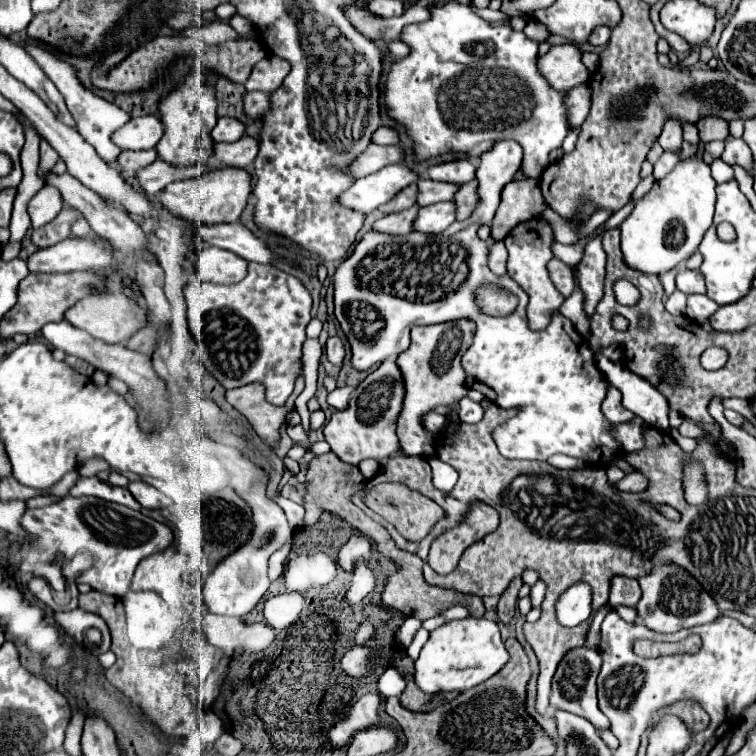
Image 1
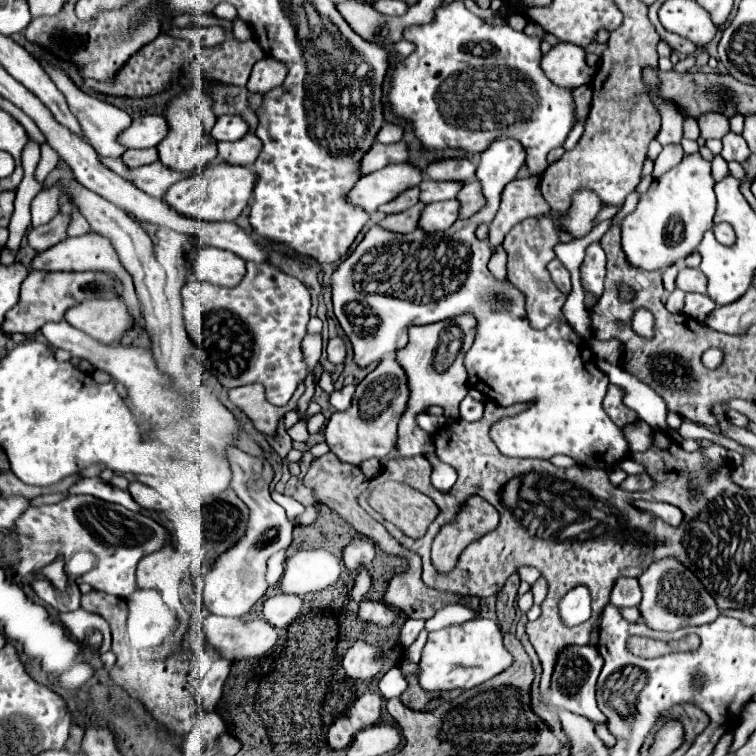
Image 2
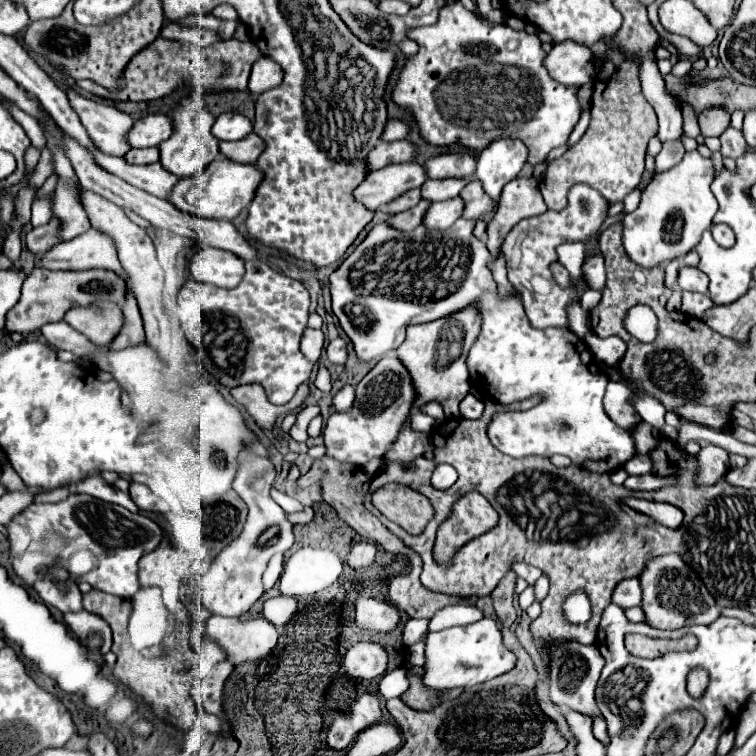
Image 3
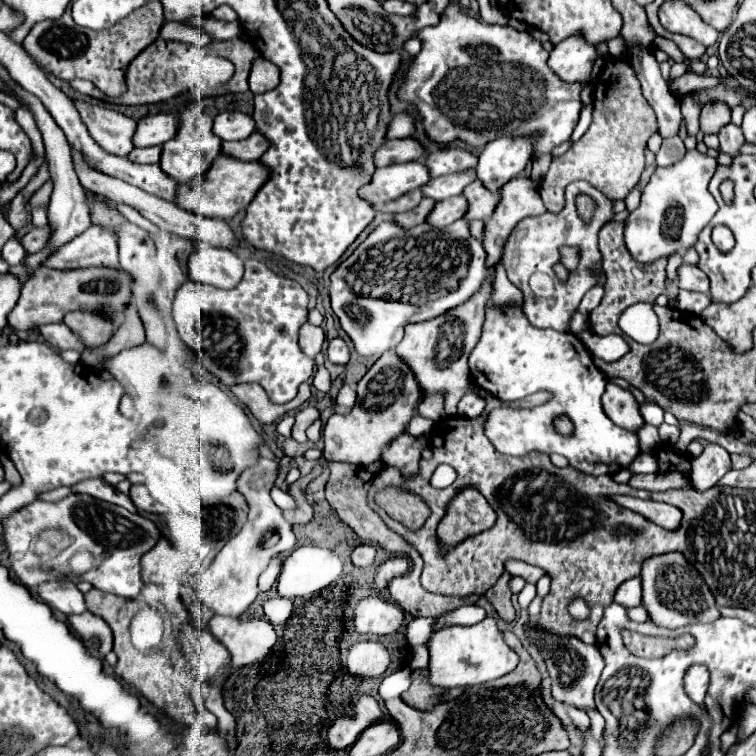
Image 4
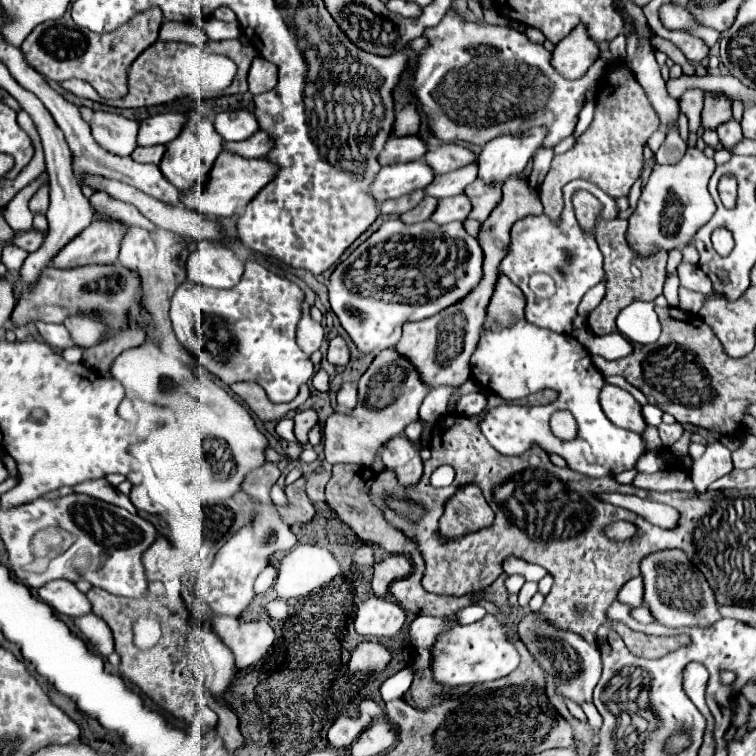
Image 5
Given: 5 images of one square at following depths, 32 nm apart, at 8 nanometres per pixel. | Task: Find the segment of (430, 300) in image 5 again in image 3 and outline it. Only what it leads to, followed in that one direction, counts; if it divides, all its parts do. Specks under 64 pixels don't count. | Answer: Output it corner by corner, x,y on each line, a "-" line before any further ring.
456,220
444,236
432,236
424,226
418,226
412,232
400,232
386,224
374,226
368,236
358,244
358,248
332,272
330,276
330,292
332,292
332,310
354,344
354,352
360,362
370,362
374,358
382,358
388,350
396,350
406,338
408,324
424,324
444,316
452,316
452,312
460,312
460,308
476,306
482,316
482,328
476,344
470,348
466,366
470,372
470,386
494,398
500,404
512,404
518,400
526,400
534,394
542,394
543,400
526,411
502,412
496,414
488,426
487,434
492,444
502,454
522,458
522,456
544,456
550,458
554,454
564,454
572,460
572,464
590,470
590,472
614,472
622,468
626,460
630,460
636,450
630,434
624,428
618,428
602,408
602,398
606,392
608,376
600,372
594,354
568,328
546,328
536,330
530,326
522,298
506,296
500,300
496,292
496,282
492,272
488,270
490,252
484,242
480,242
472,230
476,220

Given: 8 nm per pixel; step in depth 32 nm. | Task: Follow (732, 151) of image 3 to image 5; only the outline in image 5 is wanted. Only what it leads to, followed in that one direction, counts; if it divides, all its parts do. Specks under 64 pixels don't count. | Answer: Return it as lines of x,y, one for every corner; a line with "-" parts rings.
730,120
728,124
722,124
722,126
718,128
718,138
720,138
722,148
730,152
730,150
740,142
740,138
744,138
744,136
742,136
740,124
734,122
734,120

